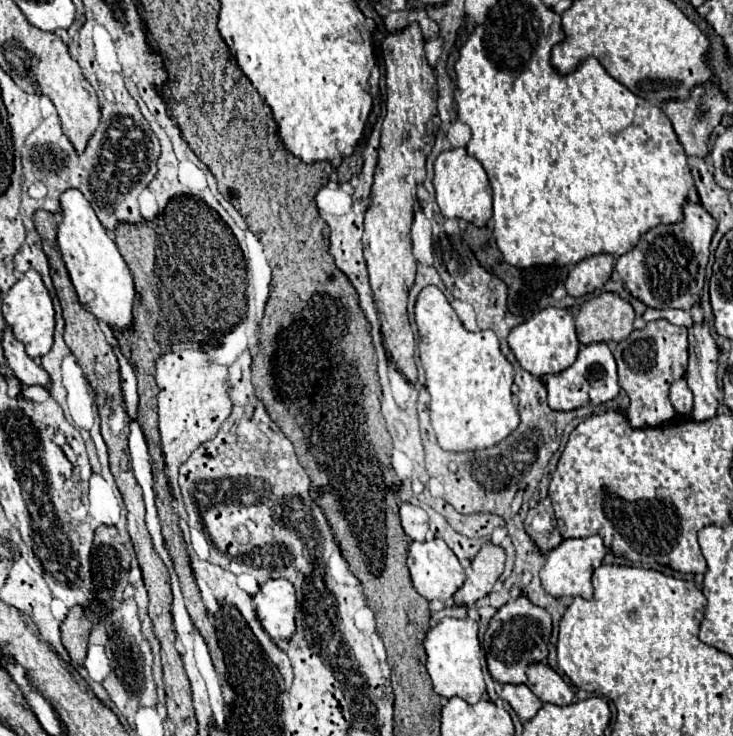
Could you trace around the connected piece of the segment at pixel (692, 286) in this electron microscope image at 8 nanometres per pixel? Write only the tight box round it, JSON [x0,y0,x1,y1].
[615,201,715,309]

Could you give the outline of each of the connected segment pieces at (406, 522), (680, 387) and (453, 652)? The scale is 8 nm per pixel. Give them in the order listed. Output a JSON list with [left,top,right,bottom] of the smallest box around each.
[[401,503,429,541],[671,379,693,415],[425,619,485,703]]

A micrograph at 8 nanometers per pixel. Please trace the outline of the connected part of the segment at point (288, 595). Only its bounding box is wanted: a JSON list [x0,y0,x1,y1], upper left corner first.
[255,579,297,641]

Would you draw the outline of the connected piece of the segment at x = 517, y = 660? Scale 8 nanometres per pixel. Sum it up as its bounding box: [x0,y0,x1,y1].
[483,597,551,683]

